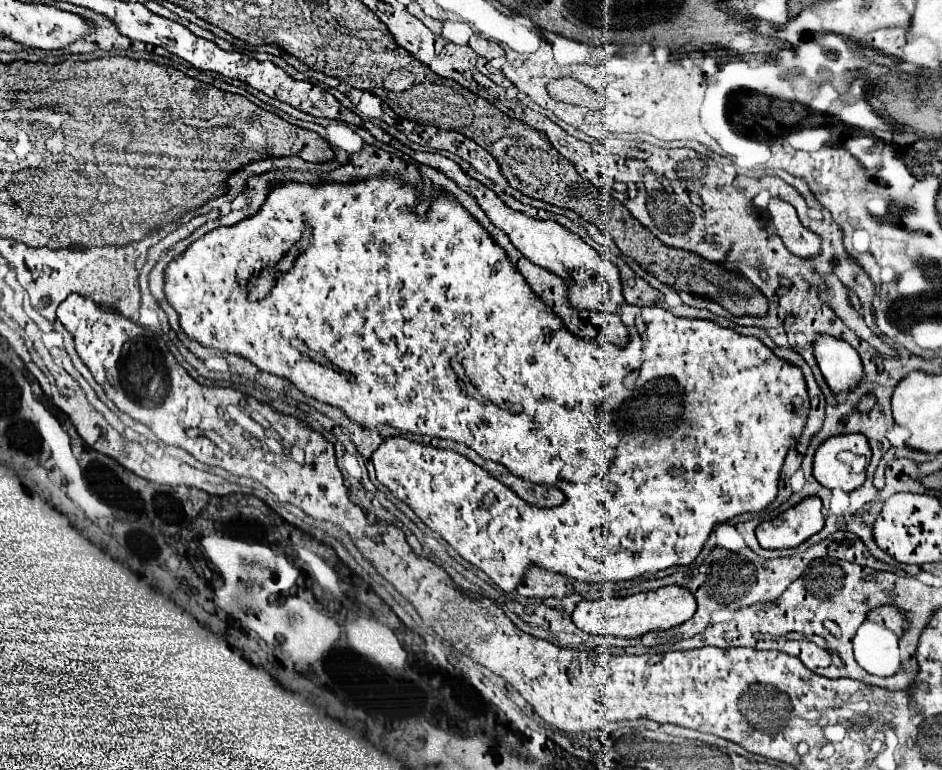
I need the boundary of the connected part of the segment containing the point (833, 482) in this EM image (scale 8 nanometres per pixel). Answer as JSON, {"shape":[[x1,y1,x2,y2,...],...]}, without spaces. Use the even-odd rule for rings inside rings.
{"shape":[[861,433,835,435,835,437,829,437,817,449,815,463,813,463,813,475,823,487,843,489,849,493,865,483,865,473,853,473,853,469,847,463,839,461,837,455,843,451,871,457,871,447,869,447,869,441,865,435,861,435]]}

